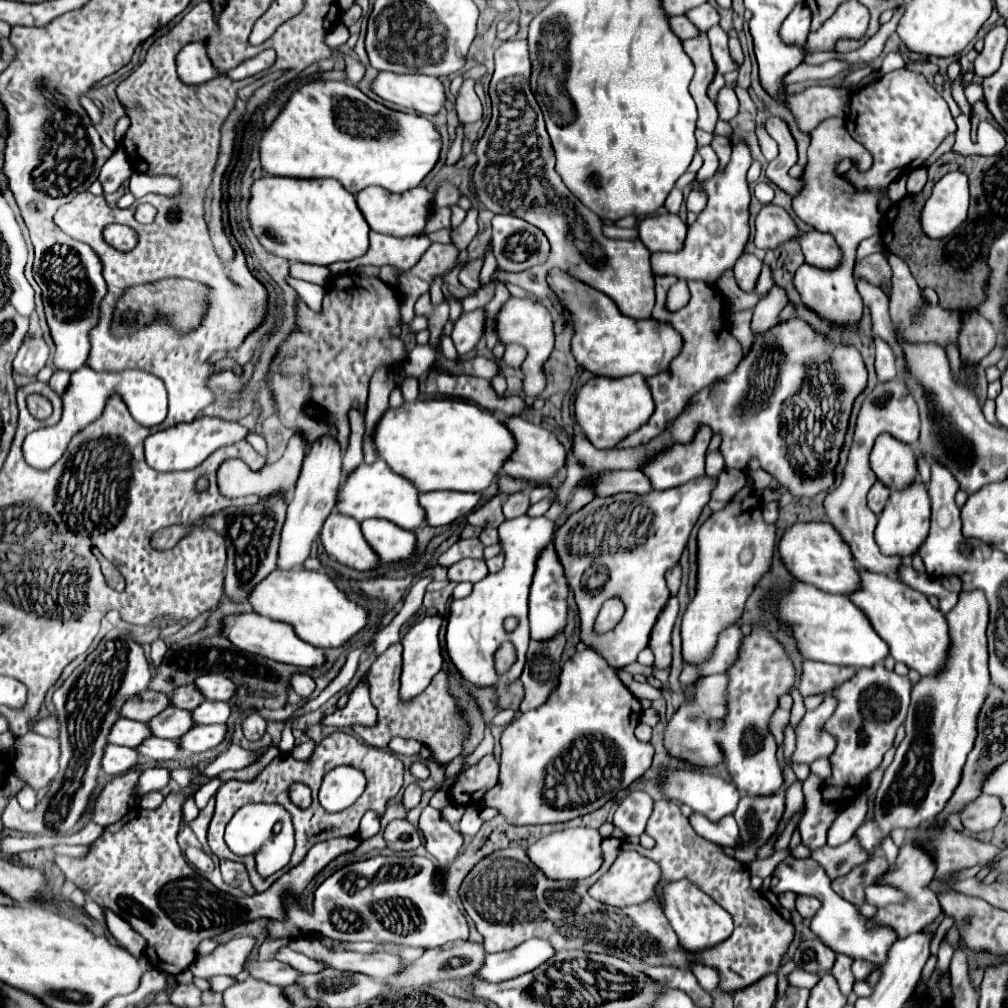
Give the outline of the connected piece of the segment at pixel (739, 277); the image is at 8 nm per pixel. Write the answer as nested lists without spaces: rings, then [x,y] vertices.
[[[744,252],[734,266],[734,278],[736,278],[736,284],[740,286],[740,290],[752,292],[758,276],[760,276],[760,270],[762,270],[762,260],[758,260],[754,254]]]

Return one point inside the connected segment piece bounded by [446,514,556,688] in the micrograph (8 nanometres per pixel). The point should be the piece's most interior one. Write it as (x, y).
(475, 622)

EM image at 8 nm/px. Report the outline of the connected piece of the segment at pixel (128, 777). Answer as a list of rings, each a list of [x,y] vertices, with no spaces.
[[[128,770],[126,774],[114,776],[94,800],[90,820],[98,826],[110,826],[122,820],[128,808],[138,800],[138,794],[134,790],[140,774],[142,770]]]

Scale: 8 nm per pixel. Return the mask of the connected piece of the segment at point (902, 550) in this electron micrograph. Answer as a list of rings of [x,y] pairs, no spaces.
[[[914,482],[904,490],[894,490],[886,508],[882,510],[876,526],[876,544],[886,556],[904,556],[910,558],[918,552],[920,544],[924,544],[930,530],[930,498],[928,490],[922,482]]]

